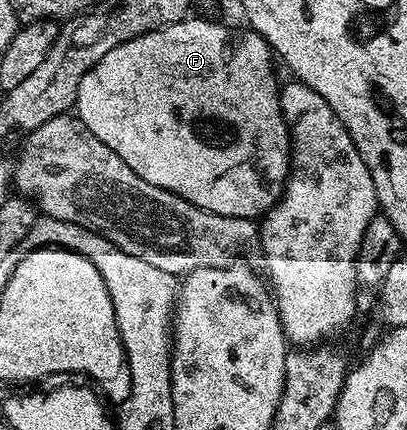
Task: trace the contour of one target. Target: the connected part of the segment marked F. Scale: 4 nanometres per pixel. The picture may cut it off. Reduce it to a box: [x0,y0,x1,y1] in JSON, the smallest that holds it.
[75,19,291,221]

